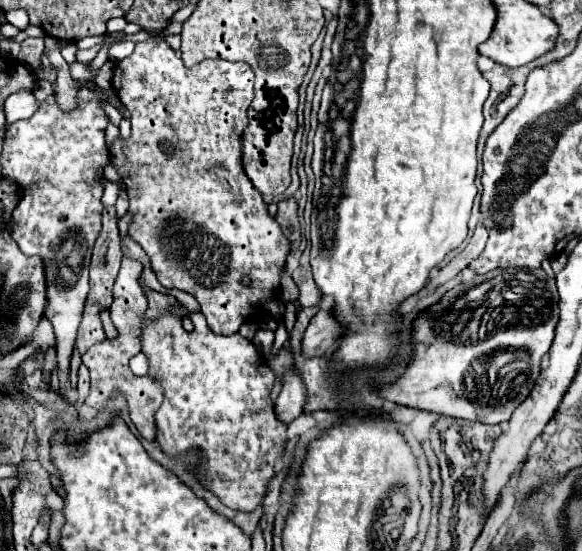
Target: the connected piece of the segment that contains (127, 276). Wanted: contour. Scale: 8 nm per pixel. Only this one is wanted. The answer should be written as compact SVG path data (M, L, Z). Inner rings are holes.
M123 256L121 270L119 270L119 276L117 276L115 286L113 286L113 304L109 308L111 320L113 320L113 324L115 324L119 334L113 340L103 340L103 342L91 346L83 354L83 364L89 368L89 374L91 374L91 392L89 392L87 400L85 400L85 404L95 408L95 410L103 410L103 402L109 400L113 396L113 392L121 392L125 396L125 400L127 400L129 416L131 416L135 428L139 430L139 434L145 440L153 442L155 434L157 434L155 412L159 410L159 406L163 402L161 386L157 386L157 382L153 378L135 376L129 370L129 360L141 352L141 316L147 310L145 292L137 282L141 270L143 270L143 264L139 260Z

